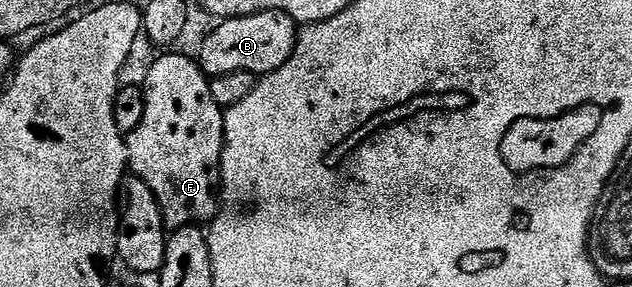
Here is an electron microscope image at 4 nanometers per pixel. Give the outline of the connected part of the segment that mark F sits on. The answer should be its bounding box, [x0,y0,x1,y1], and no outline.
[125,50,225,230]

